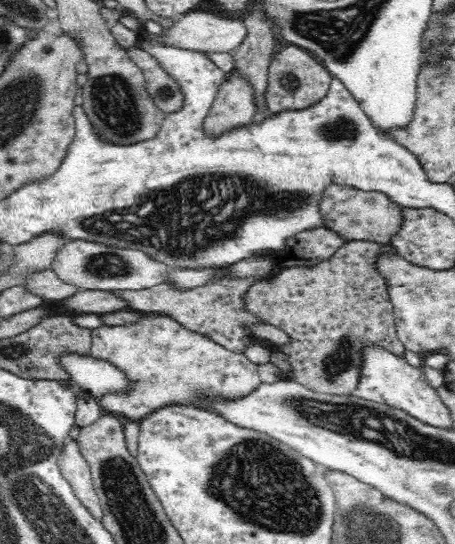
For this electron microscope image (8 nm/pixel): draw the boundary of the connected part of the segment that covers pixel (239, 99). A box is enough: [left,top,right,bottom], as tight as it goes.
[203,71,255,140]

